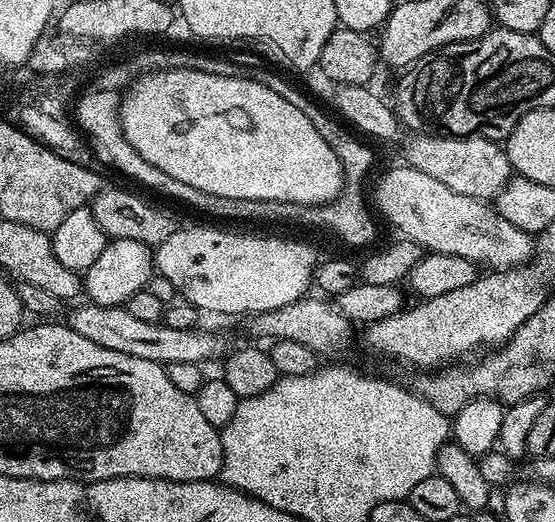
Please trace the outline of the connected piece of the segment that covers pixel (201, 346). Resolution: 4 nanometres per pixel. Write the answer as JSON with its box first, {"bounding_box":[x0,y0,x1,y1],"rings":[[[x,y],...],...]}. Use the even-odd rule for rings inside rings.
{"bounding_box":[66,301,229,365],"rings":[[[91,301],[85,302],[85,307],[76,307],[72,311],[72,316],[66,319],[67,326],[74,329],[74,333],[82,333],[82,337],[90,337],[94,345],[102,345],[102,349],[114,349],[118,353],[130,353],[130,357],[142,357],[146,361],[155,363],[177,363],[178,361],[190,361],[208,365],[211,359],[223,360],[229,354],[228,339],[224,335],[219,335],[216,331],[200,331],[201,329],[170,329],[163,321],[151,323],[141,321],[139,317],[133,317],[127,306],[122,307],[99,307]]]}

